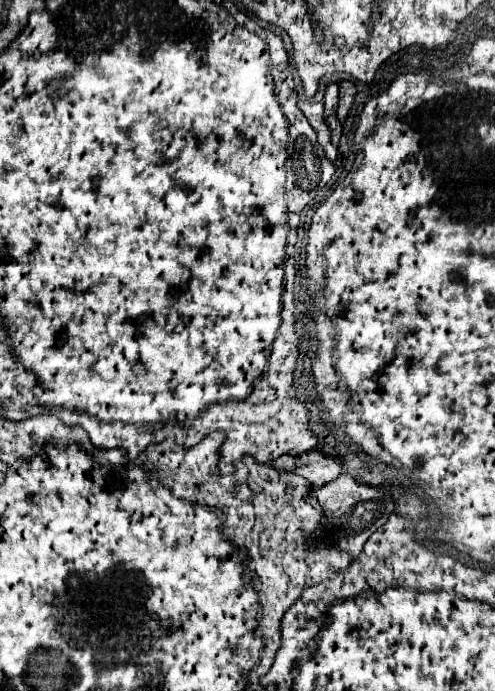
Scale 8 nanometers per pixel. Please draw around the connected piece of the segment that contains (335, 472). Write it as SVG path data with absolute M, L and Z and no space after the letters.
M308 450L296 458L296 474L304 476L312 482L312 486L322 486L332 482L342 472L342 462L338 458L330 458L318 450Z

